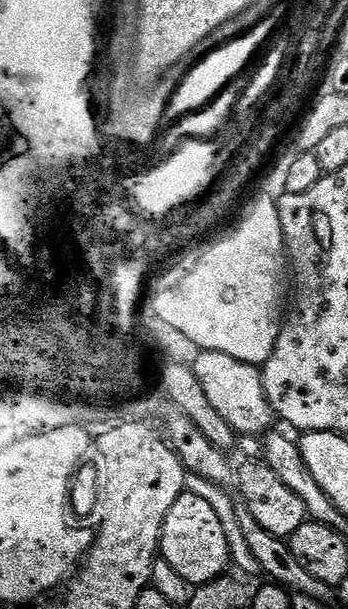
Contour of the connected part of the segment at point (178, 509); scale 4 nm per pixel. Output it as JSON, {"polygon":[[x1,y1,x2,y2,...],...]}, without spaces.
{"polygon":[[187,490,181,492,175,505,171,505,171,513,167,513,167,521,163,521,159,555,167,561,167,565,171,565,171,569,175,569,175,573,179,573,179,577,191,585,220,579,228,572,225,570,231,567,229,542,227,533,223,533,223,521,219,521,210,503]]}

